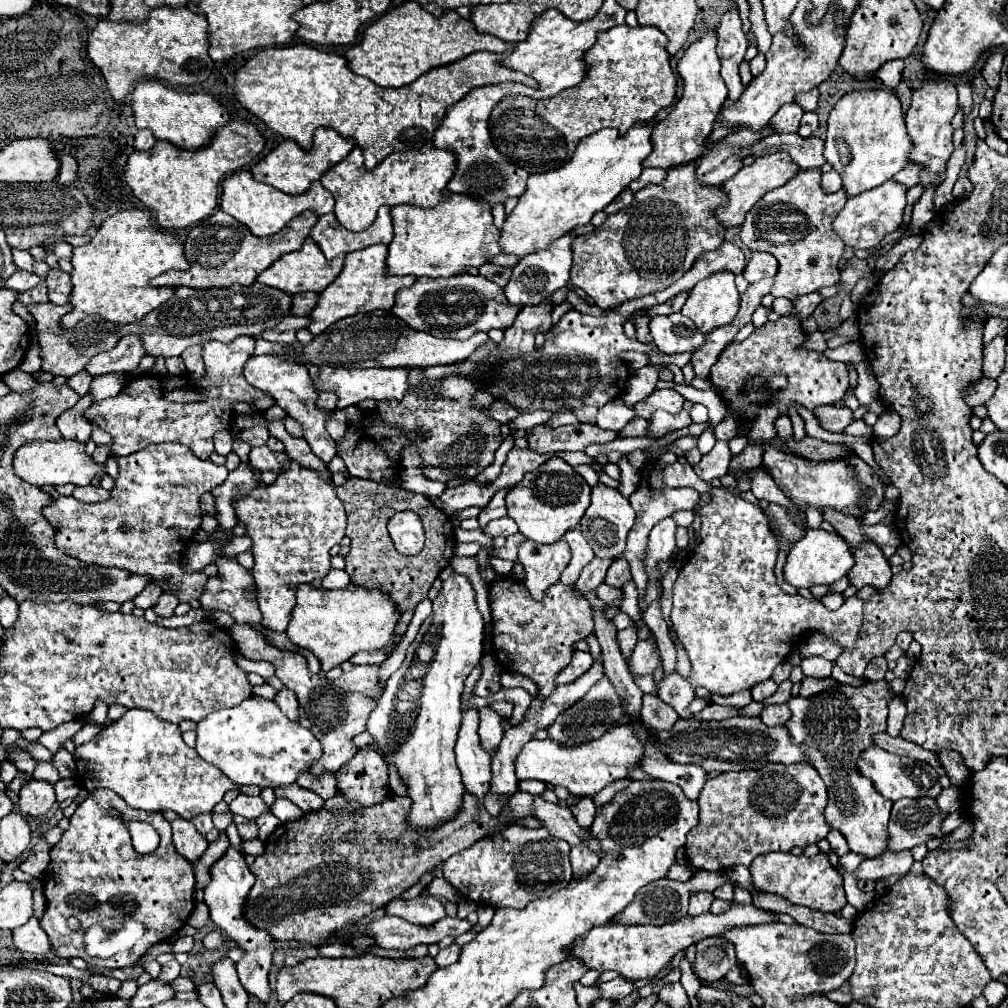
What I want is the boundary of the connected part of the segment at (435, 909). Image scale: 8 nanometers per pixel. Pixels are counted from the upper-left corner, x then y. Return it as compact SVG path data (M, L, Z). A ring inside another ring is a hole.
M415 897L411 901L401 901L401 899L393 899L391 903L387 903L387 915L395 915L401 917L409 923L417 923L417 925L433 925L437 921L441 921L443 917L447 917L445 911L445 903L441 903L439 899L425 899L425 897Z

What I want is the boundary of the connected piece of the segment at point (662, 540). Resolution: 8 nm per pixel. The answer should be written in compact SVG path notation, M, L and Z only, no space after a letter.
M671 517L661 519L649 535L649 545L647 545L647 571L649 571L649 585L647 585L647 595L645 601L641 603L641 611L645 611L649 607L651 601L657 599L657 573L655 573L655 565L659 561L665 561L673 549L675 549L675 531L677 531L677 523Z

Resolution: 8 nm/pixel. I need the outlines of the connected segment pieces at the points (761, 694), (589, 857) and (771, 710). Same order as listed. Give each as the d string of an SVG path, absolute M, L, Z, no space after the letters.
M768 679L751 689L752 698L757 702L762 701L774 694L777 688L778 684L776 684L772 679Z
M585 843L571 847L571 865L575 875L583 875L585 871L591 871L593 867L597 867L597 863L599 863L599 855L589 847L585 847Z
M767 705L761 713L763 723L767 723L769 727L777 727L783 725L789 719L789 707L785 705Z

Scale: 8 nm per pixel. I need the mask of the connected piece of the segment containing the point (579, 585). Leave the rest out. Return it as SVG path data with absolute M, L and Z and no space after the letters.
M595 557L595 559L581 571L581 577L579 577L577 583L575 583L575 591L581 593L581 595L585 595L587 591L593 591L599 583L603 583L603 579L605 579L607 569L609 569L611 563L613 563L611 557L605 557L605 559Z

